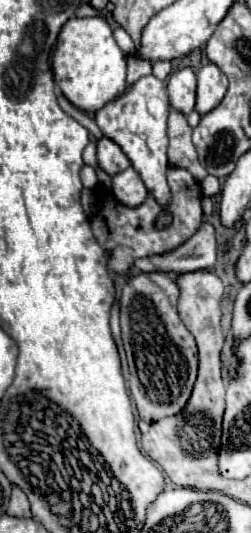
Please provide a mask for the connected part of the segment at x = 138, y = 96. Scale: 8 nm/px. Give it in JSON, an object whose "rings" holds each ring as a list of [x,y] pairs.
{"rings":[[[154,75],[140,77],[134,85],[128,87],[128,91],[114,103],[102,107],[96,113],[96,125],[100,127],[102,135],[112,139],[114,143],[120,145],[120,149],[126,153],[130,159],[132,167],[138,171],[142,177],[148,193],[156,199],[156,203],[162,207],[160,215],[156,217],[156,227],[168,227],[172,223],[172,213],[170,213],[170,201],[172,193],[168,187],[168,139],[166,139],[166,119],[170,113],[170,103],[166,95],[166,83],[156,79]]]}

